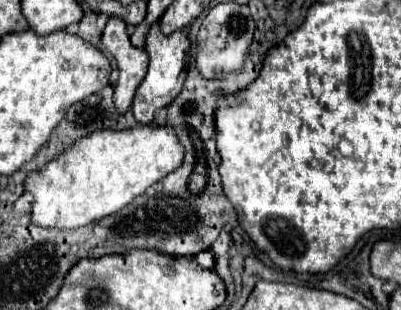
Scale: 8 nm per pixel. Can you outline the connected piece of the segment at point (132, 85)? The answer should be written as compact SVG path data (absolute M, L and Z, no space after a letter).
M110 18L104 32L102 32L102 46L116 58L118 64L118 82L114 88L114 106L120 114L126 114L132 96L140 82L146 76L148 56L144 48L134 48L130 44L126 24L120 18Z

